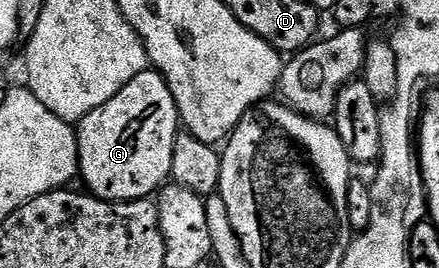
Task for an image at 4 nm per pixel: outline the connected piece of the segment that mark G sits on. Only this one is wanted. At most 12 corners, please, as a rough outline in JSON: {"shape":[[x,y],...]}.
{"shape":[[145,70],[75,125],[98,200],[155,197],[180,111]]}

